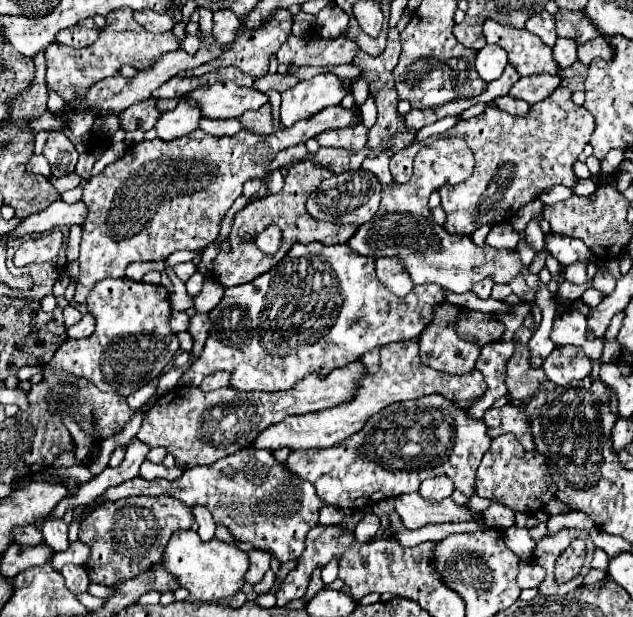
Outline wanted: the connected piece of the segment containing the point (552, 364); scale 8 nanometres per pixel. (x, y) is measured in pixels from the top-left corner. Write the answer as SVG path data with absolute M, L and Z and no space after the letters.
M558 346L544 360L542 370L556 386L566 386L574 380L582 380L592 372L592 362L578 346Z

